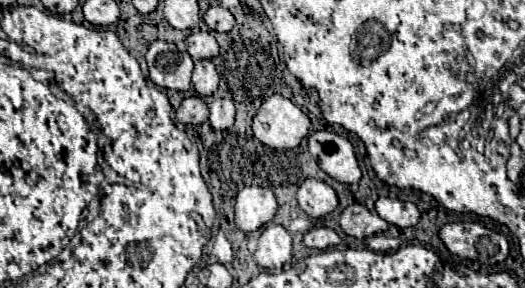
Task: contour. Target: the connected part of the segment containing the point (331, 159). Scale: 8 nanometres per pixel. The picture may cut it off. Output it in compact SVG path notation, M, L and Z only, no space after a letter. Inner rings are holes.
M313 132L309 138L309 152L317 158L319 168L333 180L355 184L361 180L361 168L353 144L335 132Z

